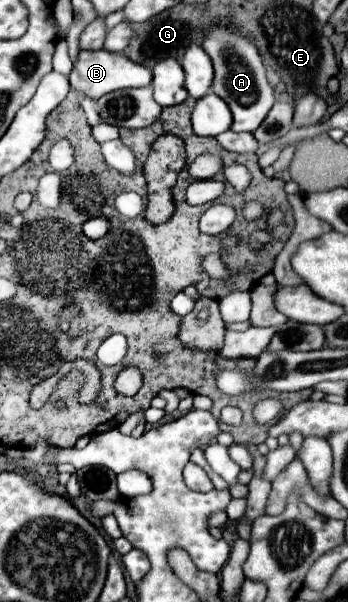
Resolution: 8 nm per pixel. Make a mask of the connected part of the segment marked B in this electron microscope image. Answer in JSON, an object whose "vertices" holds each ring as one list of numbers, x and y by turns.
{"vertices":[[82,50,78,56,78,62,74,64,74,70,70,72,70,86,76,92,80,92,80,96,88,96,94,100,114,90,142,88,142,86,148,86,150,82,152,82,152,72,146,66,132,62,124,54,116,54,108,50]]}

